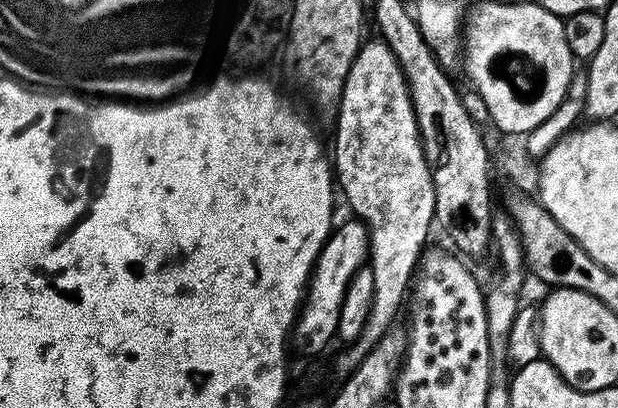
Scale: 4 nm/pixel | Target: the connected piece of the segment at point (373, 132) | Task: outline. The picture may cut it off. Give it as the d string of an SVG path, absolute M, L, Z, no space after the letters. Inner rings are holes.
M377 39L370 43L365 42L361 46L356 62L352 64L350 75L347 77L347 83L344 85L341 100L345 105L342 109L340 131L336 135L334 173L338 178L339 192L349 210L370 230L370 261L378 261L380 255L384 315L386 315L386 323L394 323L400 308L403 305L405 308L414 274L429 244L428 232L431 231L432 221L435 222L437 216L432 165L426 152L425 142L422 140L421 126L415 119L416 108L412 105L411 88L399 59L386 41ZM378 237L384 243L382 253L378 253Z

